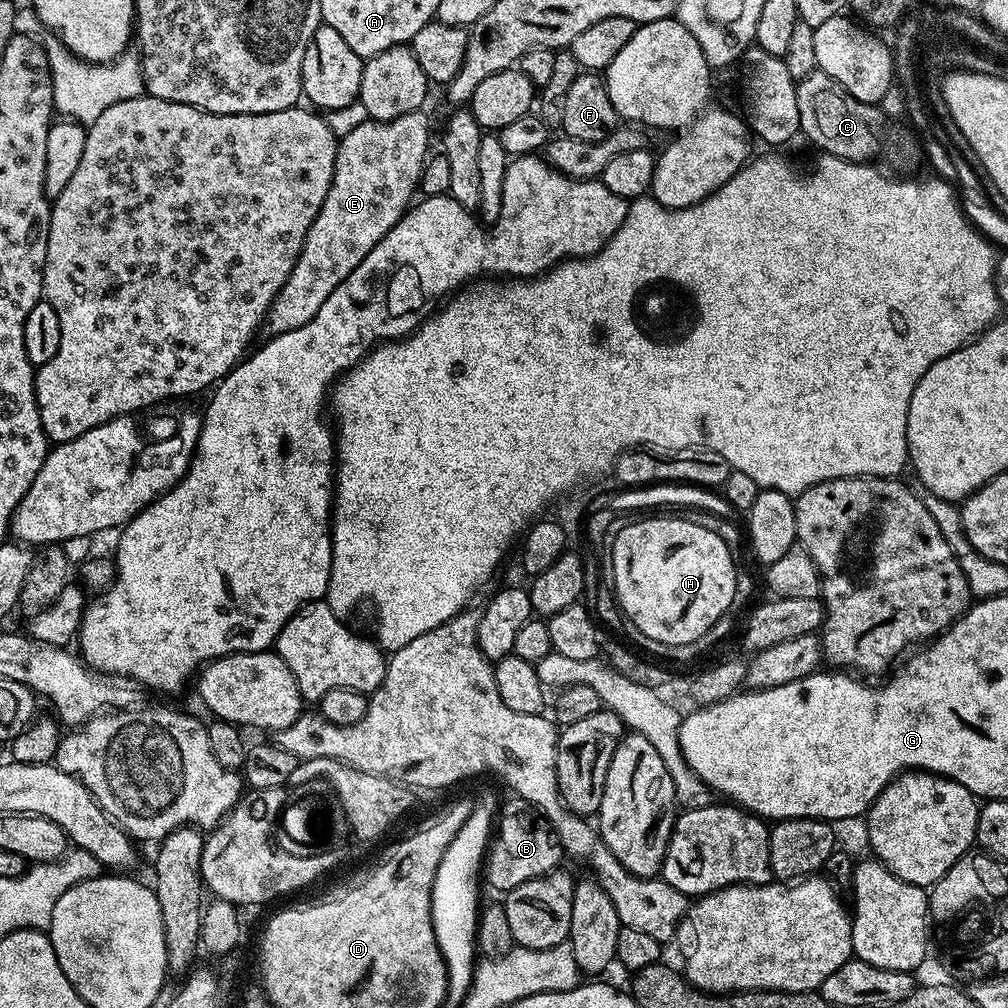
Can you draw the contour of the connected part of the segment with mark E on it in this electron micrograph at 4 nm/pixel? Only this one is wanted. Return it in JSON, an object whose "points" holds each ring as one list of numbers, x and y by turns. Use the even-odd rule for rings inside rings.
{"points":[[417,110,393,120,364,118,345,136,339,137,336,145,336,161,332,175,332,189,326,194,318,214,312,219,310,230,302,242,302,250,294,262,294,270,286,278,282,290,268,307,267,331,273,336,306,326,318,314,322,302,334,294,334,290,374,250,374,246,404,217,413,203,412,191,416,192,423,174,424,165,430,156,428,150,428,120,423,111]]}

